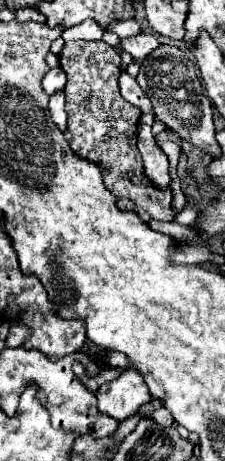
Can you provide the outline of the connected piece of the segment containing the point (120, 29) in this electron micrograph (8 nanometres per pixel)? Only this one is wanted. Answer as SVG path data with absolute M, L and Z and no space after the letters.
M130 19L130 21L112 21L108 25L108 31L116 33L120 39L124 39L124 37L138 35L140 33L140 27L138 27L138 23L134 19Z

